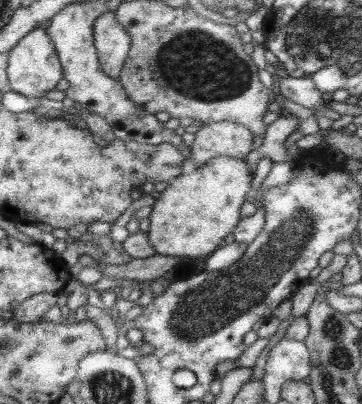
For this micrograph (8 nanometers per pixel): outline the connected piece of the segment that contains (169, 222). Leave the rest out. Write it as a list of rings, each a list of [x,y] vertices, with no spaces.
[[[220,155],[197,168],[192,175],[180,175],[169,182],[156,202],[148,219],[151,225],[148,240],[156,254],[165,256],[204,257],[224,244],[224,237],[240,224],[242,205],[253,193],[255,172],[244,158]]]

